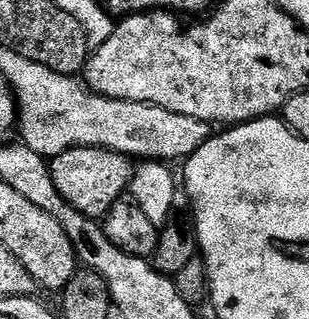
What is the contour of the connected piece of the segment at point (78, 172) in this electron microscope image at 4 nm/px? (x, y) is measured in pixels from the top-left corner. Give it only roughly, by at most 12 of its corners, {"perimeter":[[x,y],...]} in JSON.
{"perimeter":[[100,147],[50,160],[57,193],[96,221],[128,194],[132,160]]}

